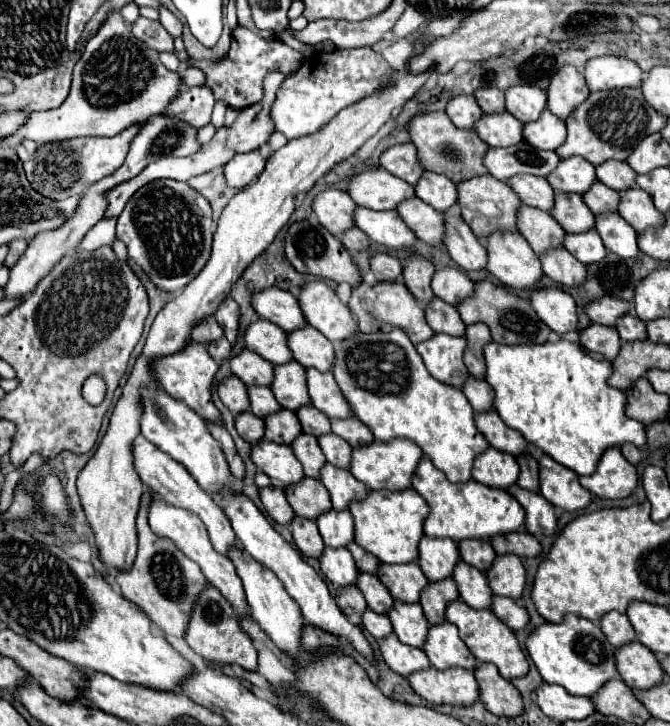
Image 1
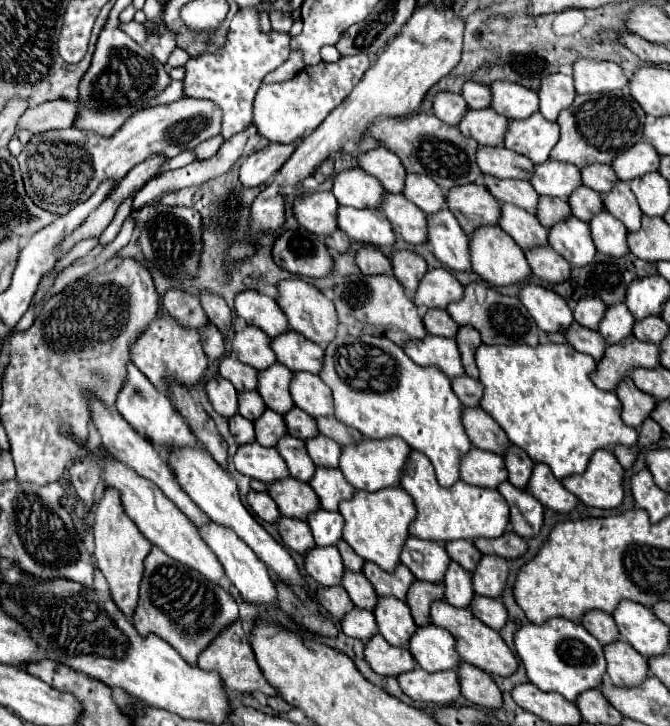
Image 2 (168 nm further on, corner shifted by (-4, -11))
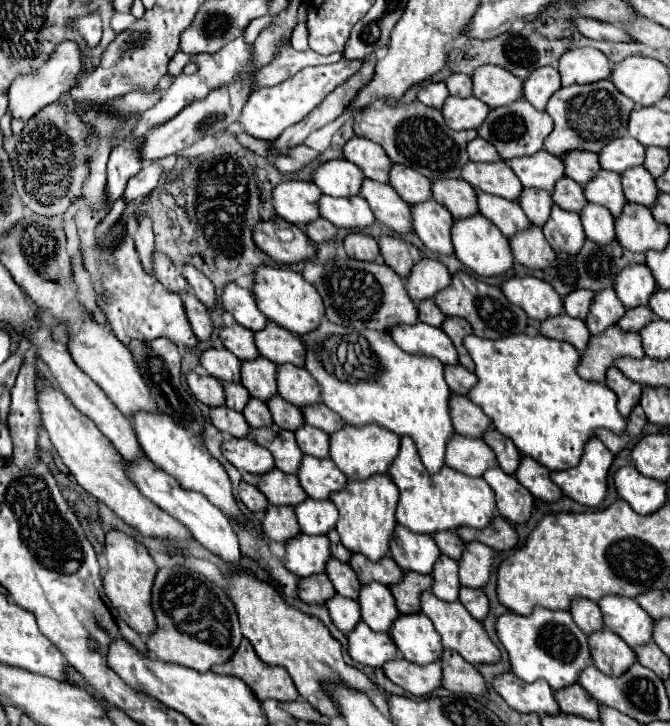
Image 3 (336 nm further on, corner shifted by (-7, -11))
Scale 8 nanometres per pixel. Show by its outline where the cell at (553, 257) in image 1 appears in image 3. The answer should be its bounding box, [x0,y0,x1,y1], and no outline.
[510,224,556,270]

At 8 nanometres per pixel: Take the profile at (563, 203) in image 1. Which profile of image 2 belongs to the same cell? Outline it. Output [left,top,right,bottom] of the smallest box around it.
[537,196,571,228]

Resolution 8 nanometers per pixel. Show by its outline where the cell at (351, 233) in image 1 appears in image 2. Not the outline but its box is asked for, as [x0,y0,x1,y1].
[325,230,351,254]

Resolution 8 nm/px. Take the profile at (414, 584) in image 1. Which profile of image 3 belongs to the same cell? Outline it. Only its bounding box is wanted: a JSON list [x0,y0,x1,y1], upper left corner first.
[348,552,404,586]

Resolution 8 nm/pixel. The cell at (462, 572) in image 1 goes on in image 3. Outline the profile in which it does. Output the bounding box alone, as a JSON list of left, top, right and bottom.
[432,556,460,602]

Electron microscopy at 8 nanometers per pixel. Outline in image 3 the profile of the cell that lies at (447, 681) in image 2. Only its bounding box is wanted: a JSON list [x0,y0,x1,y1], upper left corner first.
[382,658,442,696]

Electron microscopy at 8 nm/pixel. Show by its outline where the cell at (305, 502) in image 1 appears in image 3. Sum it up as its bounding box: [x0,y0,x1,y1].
[258,468,306,506]

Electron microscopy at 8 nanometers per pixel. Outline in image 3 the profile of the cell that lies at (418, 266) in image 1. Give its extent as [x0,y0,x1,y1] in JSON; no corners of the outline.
[378,236,420,278]

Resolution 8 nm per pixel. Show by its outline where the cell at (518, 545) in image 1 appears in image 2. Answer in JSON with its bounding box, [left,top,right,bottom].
[475,532,527,560]

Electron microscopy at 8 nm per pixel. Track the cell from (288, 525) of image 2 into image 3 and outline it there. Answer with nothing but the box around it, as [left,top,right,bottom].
[260,504,300,542]

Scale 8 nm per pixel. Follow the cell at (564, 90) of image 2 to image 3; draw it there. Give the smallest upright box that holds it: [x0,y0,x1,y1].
[522,68,560,110]

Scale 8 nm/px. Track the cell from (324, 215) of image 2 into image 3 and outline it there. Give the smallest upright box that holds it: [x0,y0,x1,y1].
[272,180,322,228]

